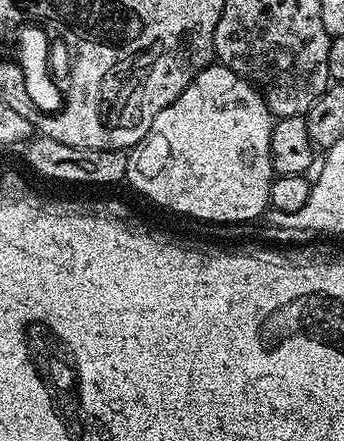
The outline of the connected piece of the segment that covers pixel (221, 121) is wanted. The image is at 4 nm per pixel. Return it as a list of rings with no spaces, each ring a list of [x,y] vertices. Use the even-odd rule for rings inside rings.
[[[212,63],[204,70],[200,70],[200,74],[196,74],[194,81],[184,90],[184,94],[180,94],[180,98],[176,98],[176,102],[172,102],[172,106],[164,106],[164,110],[160,110],[160,114],[152,118],[152,126],[148,126],[148,134],[144,134],[142,141],[129,149],[126,158],[125,183],[131,184],[140,195],[147,196],[152,203],[159,204],[162,208],[171,208],[182,216],[191,216],[194,220],[211,220],[214,224],[242,224],[245,220],[254,220],[262,211],[263,213],[267,211],[270,203],[270,187],[276,175],[270,157],[274,121],[275,117],[271,116],[262,93],[249,80],[228,70],[223,64]]]

